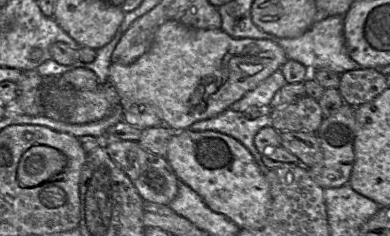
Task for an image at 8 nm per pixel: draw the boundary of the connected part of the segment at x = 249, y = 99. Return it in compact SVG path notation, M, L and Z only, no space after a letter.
M279 69L234 102L229 109L243 113L251 106L269 107L274 94L286 84L283 73Z

